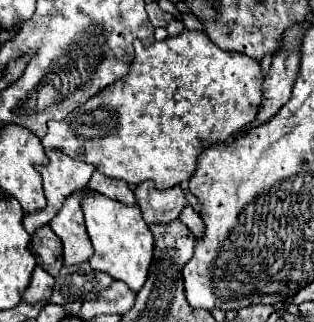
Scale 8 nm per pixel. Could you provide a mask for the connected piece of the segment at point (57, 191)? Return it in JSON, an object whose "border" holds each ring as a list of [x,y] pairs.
{"border":[[[44,150],[48,156],[48,164],[38,166],[38,172],[44,180],[44,194],[48,200],[48,206],[44,210],[38,210],[36,214],[24,216],[24,228],[32,234],[32,230],[48,224],[58,210],[62,208],[62,202],[76,190],[82,190],[88,186],[88,180],[94,172],[94,166],[70,158],[62,150]]]}

